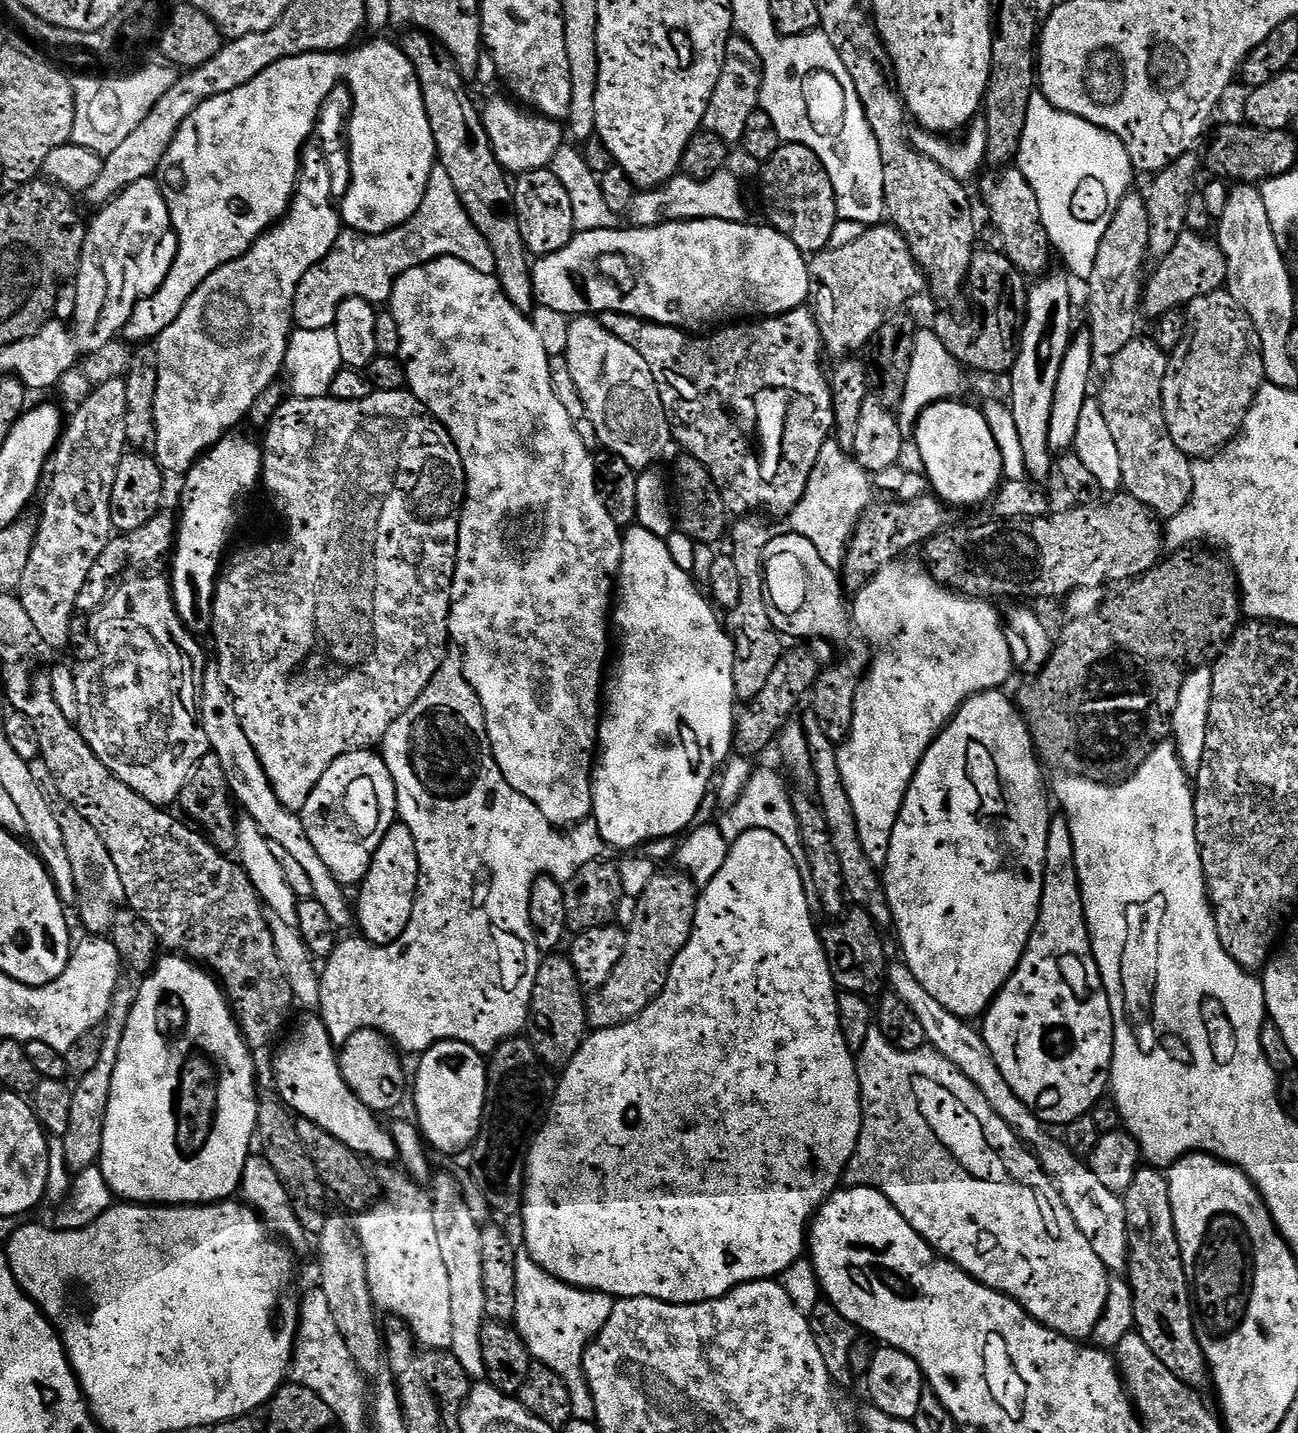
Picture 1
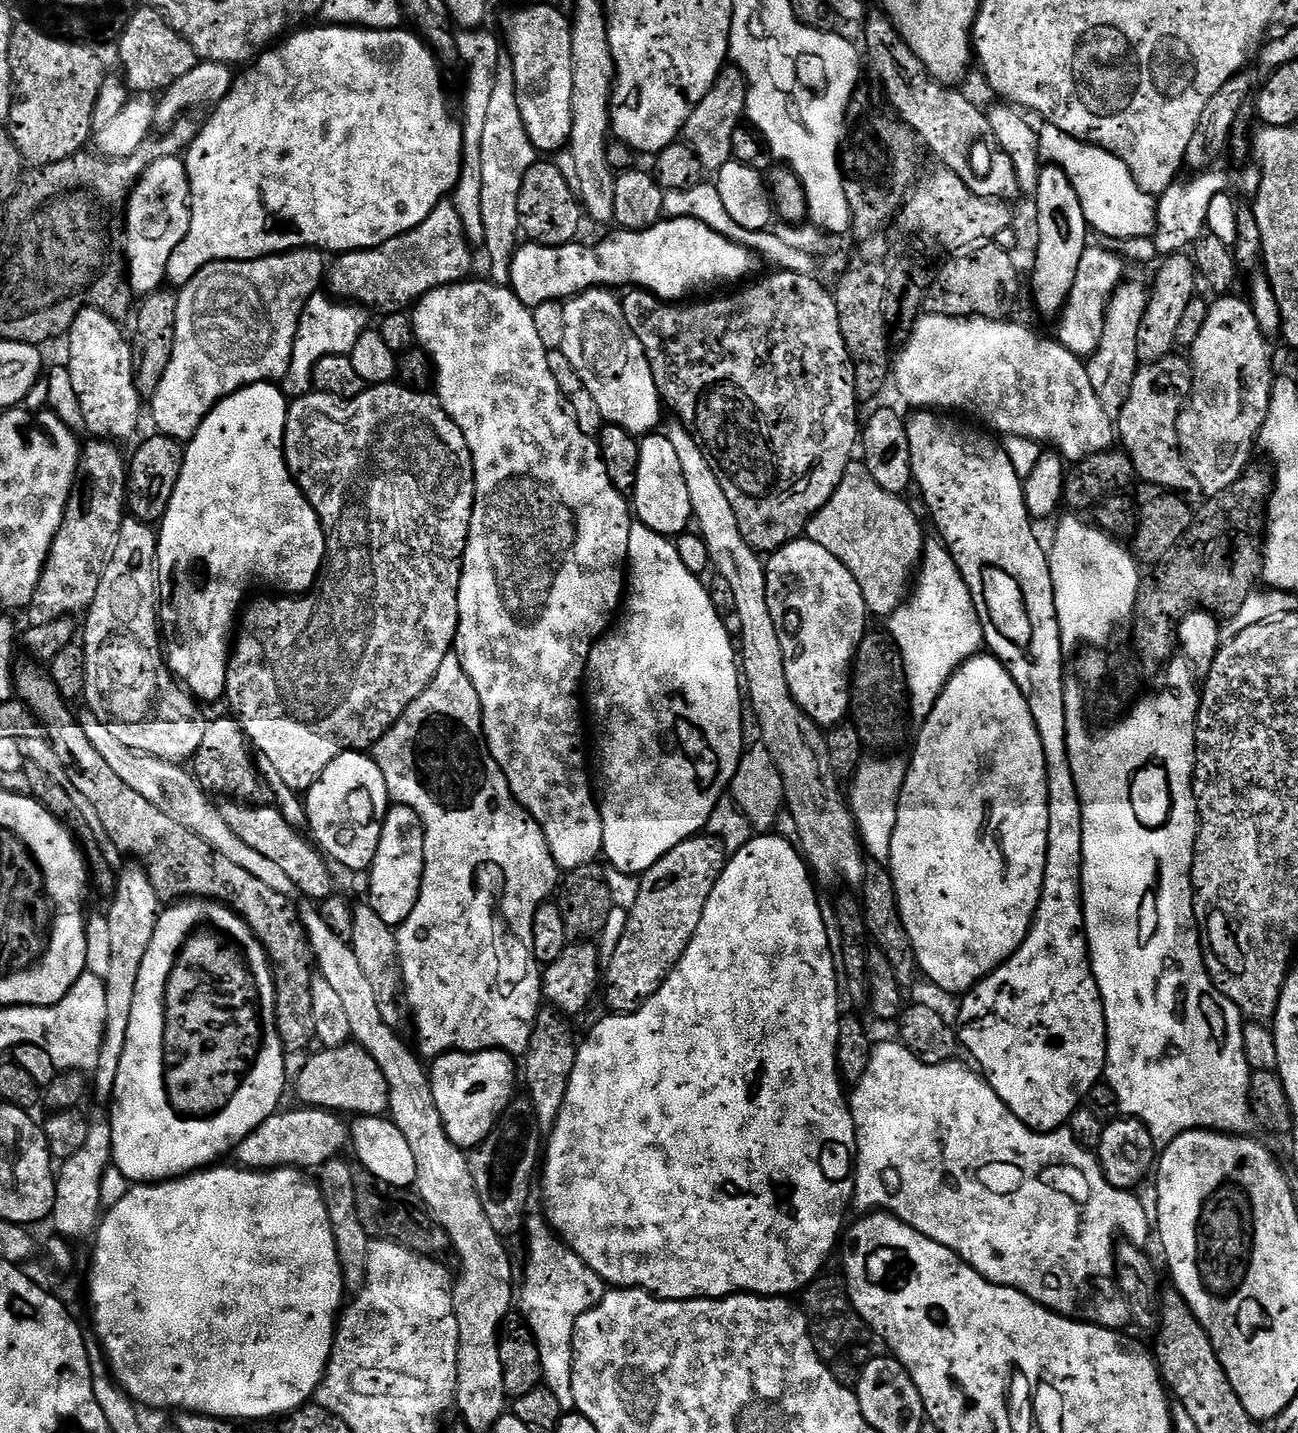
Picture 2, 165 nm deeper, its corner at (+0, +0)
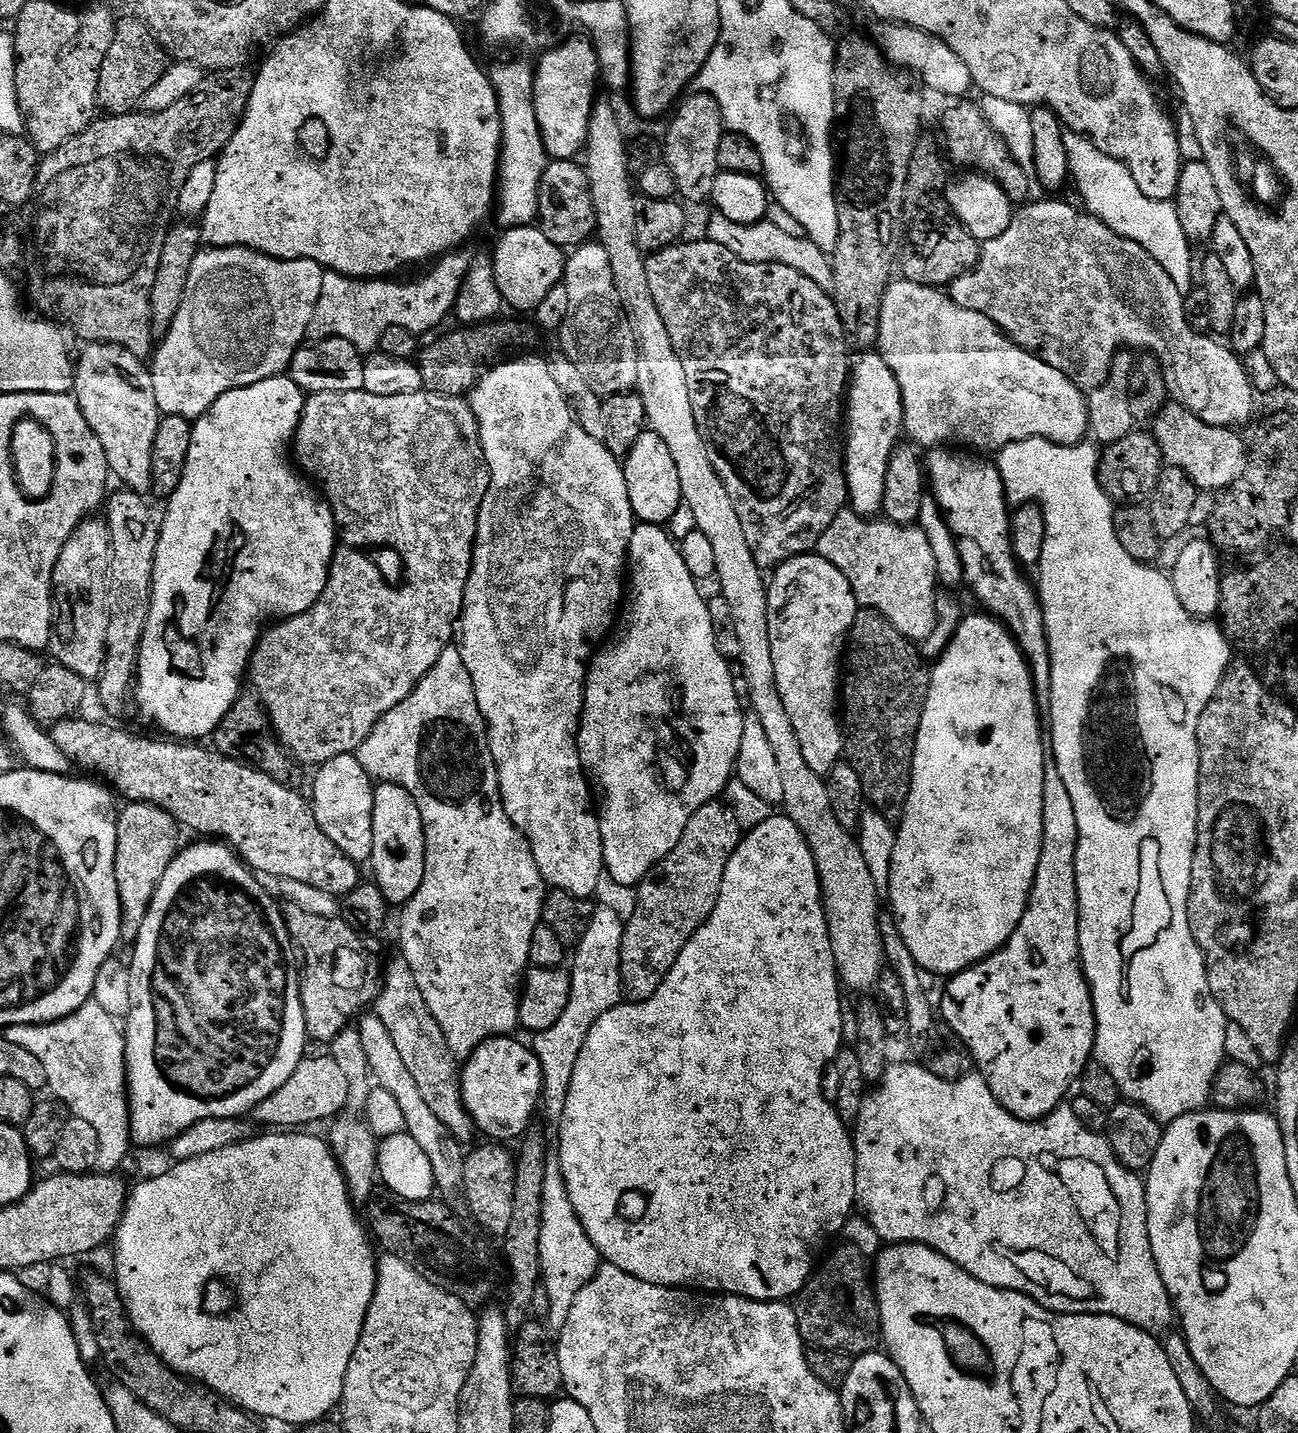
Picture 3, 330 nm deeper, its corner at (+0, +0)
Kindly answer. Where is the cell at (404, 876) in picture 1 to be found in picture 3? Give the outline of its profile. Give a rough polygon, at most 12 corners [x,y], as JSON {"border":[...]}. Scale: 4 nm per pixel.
{"border":[[374,788],[374,883],[389,905],[418,894],[426,838],[418,802]]}

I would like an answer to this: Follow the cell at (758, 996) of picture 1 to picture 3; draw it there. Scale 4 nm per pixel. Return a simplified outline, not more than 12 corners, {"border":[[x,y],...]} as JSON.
{"border":[[773,814],[594,1022],[570,1202],[642,1282],[784,1302],[858,1204],[842,985]]}

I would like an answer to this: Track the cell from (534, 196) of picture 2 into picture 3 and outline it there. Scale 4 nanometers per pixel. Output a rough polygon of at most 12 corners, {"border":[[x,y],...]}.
{"border":[[552,160],[542,174],[538,227],[575,250],[596,236],[587,171]]}

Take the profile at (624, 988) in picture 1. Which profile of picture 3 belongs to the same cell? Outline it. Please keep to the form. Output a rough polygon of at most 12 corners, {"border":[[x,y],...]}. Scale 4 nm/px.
{"border":[[711,800],[638,885],[624,996],[654,998],[710,918],[742,829]]}

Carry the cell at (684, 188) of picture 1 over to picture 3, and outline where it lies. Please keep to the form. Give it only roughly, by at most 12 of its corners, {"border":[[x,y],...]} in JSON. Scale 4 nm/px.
{"border":[[713,215],[707,239],[746,262],[781,264],[823,292],[835,286],[829,253],[773,224]]}

